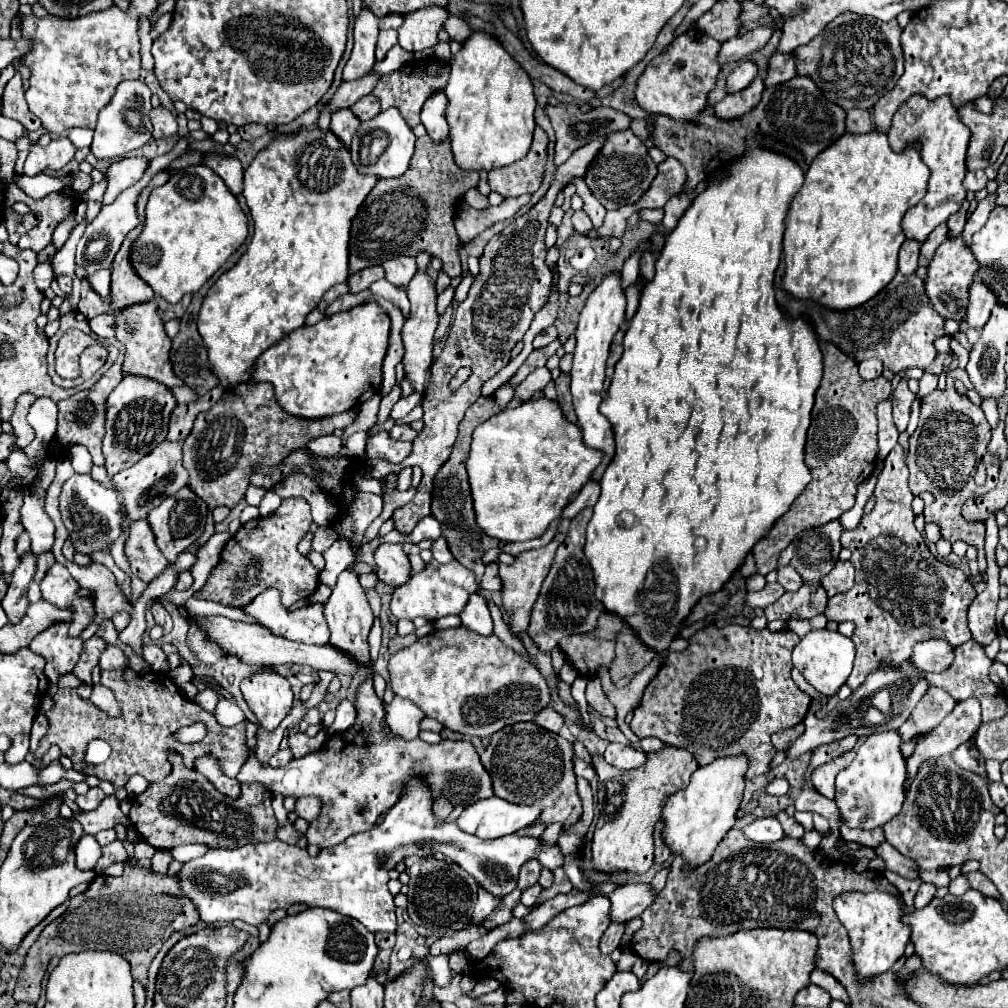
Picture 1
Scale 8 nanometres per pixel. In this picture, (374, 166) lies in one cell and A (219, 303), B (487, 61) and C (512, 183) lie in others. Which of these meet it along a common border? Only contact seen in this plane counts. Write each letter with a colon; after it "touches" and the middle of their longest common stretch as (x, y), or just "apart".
A: touches (357, 168)
B: apart
C: apart

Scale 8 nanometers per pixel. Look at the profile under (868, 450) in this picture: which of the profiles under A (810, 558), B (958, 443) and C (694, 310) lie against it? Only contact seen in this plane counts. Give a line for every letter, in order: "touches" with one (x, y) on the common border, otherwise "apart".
A: touches (798, 535)
B: apart
C: touches (804, 449)

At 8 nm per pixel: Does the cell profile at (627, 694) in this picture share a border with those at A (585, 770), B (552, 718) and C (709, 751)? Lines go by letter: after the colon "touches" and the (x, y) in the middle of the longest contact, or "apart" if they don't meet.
A: apart
B: apart
C: touches (645, 686)

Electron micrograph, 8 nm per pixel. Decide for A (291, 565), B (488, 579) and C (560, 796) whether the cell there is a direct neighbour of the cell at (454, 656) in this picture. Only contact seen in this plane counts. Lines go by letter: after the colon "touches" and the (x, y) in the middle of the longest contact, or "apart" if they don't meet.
A: apart
B: apart
C: touches (510, 725)

